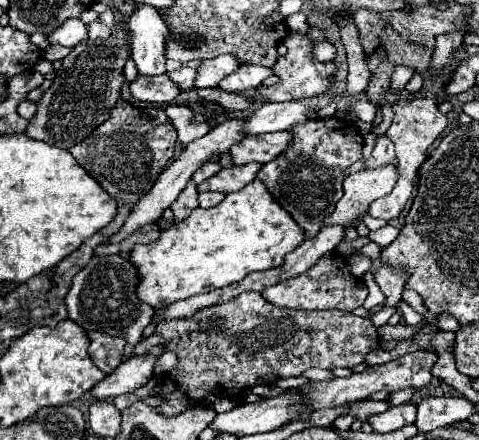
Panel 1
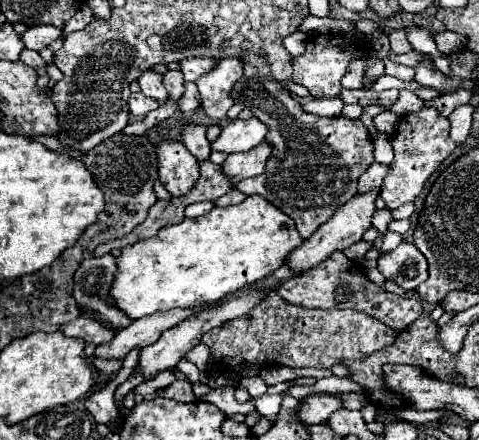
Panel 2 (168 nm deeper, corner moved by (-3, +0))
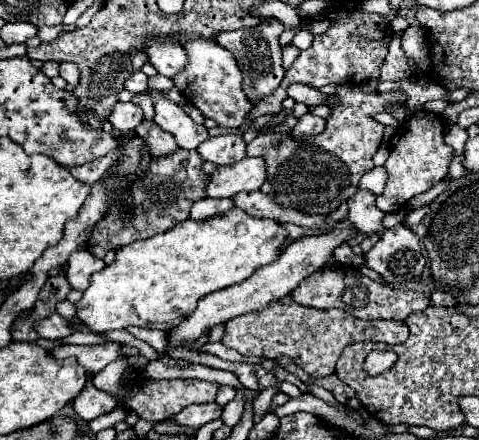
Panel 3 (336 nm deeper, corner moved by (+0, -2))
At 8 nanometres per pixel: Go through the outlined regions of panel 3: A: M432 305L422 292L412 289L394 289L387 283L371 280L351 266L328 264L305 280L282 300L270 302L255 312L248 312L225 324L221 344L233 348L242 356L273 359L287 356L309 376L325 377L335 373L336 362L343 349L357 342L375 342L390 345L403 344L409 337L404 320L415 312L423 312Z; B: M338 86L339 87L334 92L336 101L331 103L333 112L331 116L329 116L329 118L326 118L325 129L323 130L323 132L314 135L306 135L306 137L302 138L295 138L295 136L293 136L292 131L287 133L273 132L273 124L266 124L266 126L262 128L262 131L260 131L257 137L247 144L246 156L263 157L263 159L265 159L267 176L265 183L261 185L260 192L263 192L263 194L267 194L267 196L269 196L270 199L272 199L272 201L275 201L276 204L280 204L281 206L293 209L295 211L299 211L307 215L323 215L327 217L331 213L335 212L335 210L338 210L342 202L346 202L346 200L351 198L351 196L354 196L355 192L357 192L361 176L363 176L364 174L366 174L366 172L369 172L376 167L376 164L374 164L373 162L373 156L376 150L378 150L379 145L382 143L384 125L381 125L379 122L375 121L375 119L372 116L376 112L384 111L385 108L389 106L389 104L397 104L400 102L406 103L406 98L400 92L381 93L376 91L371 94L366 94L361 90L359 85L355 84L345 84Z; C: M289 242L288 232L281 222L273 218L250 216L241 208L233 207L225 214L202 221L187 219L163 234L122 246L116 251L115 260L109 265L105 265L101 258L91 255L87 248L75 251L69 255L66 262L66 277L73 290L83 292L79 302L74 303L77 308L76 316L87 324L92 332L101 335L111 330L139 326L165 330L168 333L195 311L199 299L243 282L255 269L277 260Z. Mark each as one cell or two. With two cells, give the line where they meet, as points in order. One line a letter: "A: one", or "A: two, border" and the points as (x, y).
A: two, border (289, 295), (303, 305), (315, 308), (340, 308), (361, 319), (403, 321)
B: one
C: two, border (106, 265), (89, 278), (89, 284), (84, 292)

